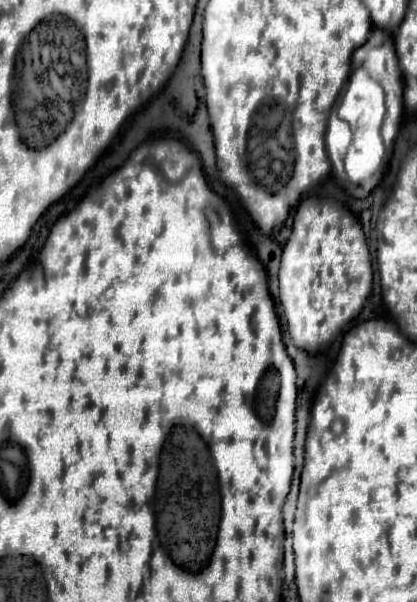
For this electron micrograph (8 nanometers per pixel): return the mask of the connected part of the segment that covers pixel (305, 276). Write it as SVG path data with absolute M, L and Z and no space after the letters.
M305 198L293 216L293 228L283 246L279 268L279 298L287 316L289 336L293 344L311 354L327 346L339 334L339 330L359 314L359 310L365 304L365 298L371 292L371 282L373 268L369 248L365 244L363 228L359 220L353 216L353 212L349 212L343 204L333 200Z

